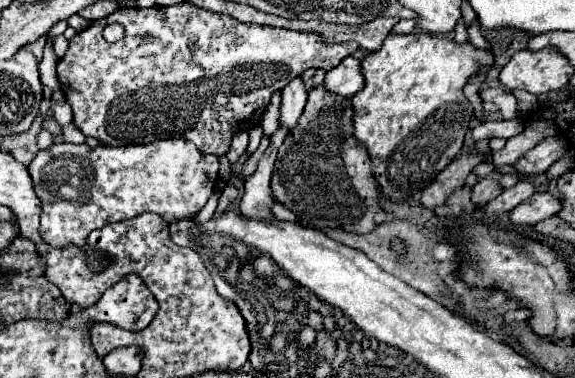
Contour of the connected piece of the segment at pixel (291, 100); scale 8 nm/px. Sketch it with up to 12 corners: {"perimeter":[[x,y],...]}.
{"perimeter":[[301,77],[283,87],[281,125],[297,123],[307,87]]}

